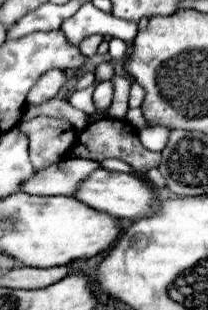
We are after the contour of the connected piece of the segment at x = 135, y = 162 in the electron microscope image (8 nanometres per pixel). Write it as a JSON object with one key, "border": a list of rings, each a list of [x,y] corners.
{"border":[[[99,119],[91,125],[87,125],[79,135],[75,145],[71,147],[71,157],[85,157],[85,159],[93,159],[93,161],[101,161],[107,157],[117,157],[125,163],[129,163],[133,167],[133,173],[143,175],[153,167],[159,167],[161,161],[161,153],[153,153],[149,149],[145,149],[137,137],[137,131],[127,125],[127,121],[119,121],[119,119]]]}

